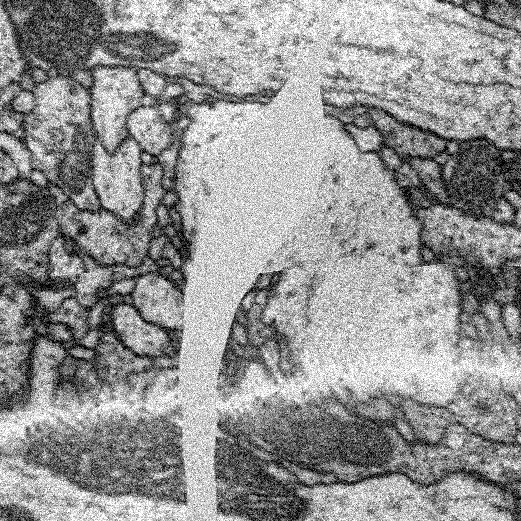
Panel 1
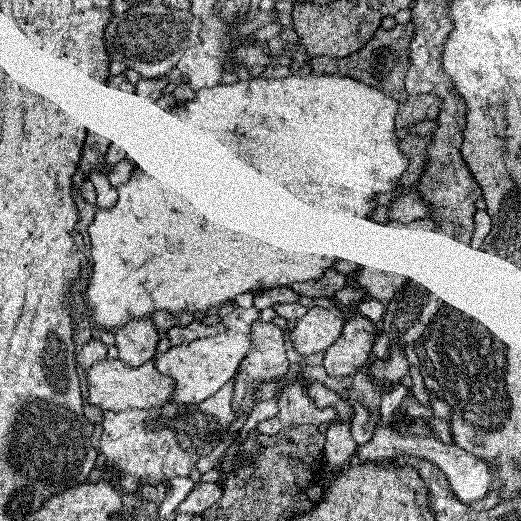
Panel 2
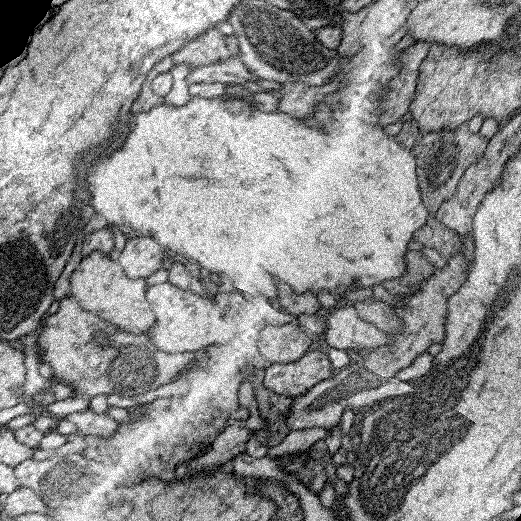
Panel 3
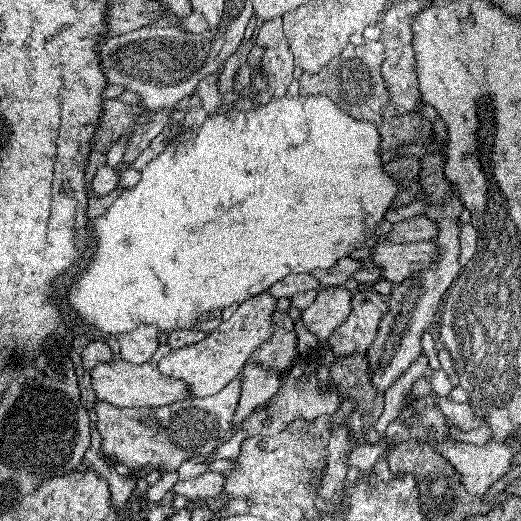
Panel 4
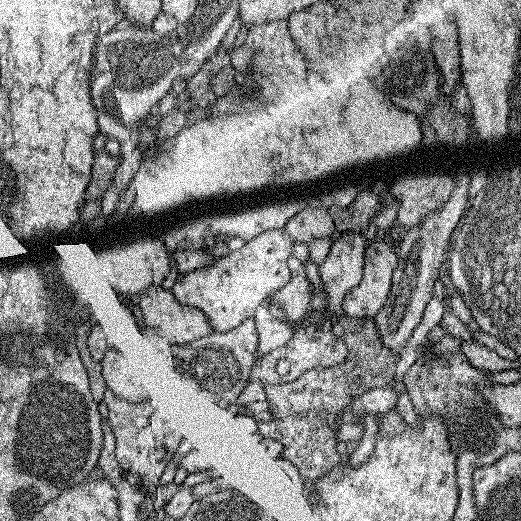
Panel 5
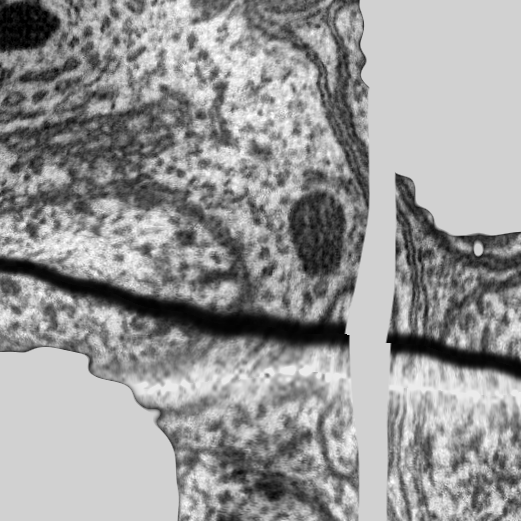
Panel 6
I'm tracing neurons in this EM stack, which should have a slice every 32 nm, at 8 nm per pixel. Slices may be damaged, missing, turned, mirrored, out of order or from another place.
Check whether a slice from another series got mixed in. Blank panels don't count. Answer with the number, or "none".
6

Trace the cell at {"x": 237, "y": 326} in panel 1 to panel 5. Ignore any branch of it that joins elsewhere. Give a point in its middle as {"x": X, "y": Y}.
{"x": 386, "y": 218}

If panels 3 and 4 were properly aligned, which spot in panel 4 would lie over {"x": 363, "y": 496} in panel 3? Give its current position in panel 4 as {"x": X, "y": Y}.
{"x": 481, "y": 402}

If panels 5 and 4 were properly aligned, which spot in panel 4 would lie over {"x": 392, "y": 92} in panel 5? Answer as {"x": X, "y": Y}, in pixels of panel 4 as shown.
{"x": 347, "y": 105}

